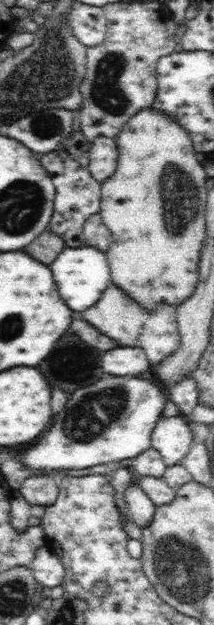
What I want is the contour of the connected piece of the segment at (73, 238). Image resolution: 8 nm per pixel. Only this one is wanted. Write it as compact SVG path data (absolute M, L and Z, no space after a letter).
M82 129L74 131L73 135L60 145L60 148L38 156L56 188L54 213L47 229L56 236L60 236L66 246L79 248L85 245L83 229L88 217L100 212L102 186L101 182L96 181L90 173L89 149L91 146L88 146Z

